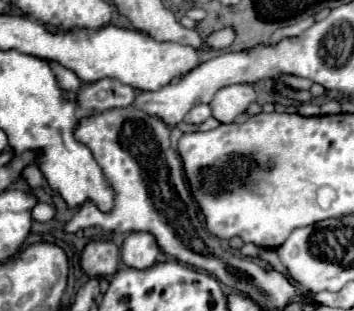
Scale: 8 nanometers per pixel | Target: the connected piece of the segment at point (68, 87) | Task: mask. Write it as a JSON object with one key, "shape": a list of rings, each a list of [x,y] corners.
{"shape":[[[51,63],[51,67],[55,69],[59,87],[61,87],[63,91],[67,91],[67,93],[75,93],[75,91],[79,89],[79,83],[81,83],[81,81],[79,81],[79,77],[77,77],[73,71],[65,69],[65,67],[59,65],[59,63]]]}

